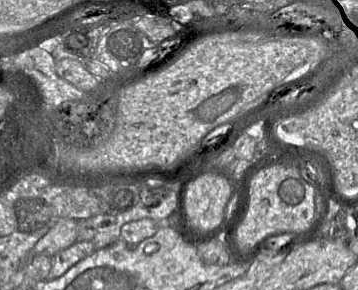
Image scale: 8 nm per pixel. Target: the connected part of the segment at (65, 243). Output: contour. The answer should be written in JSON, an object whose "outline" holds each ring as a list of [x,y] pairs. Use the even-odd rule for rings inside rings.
{"outline":[[[59,218],[49,231],[36,243],[34,254],[46,254],[52,257],[59,251],[70,247],[77,241],[77,220]]]}

